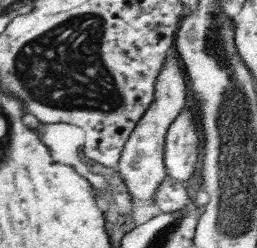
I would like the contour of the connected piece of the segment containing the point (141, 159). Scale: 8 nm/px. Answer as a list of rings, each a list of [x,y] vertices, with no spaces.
[[[174,53],[170,59],[166,58],[163,61],[162,69],[158,72],[153,87],[152,101],[130,132],[118,158],[116,169],[132,199],[152,203],[156,187],[167,177],[163,166],[164,138],[168,126],[186,103],[186,84],[184,83],[186,78],[182,73],[182,65]]]

